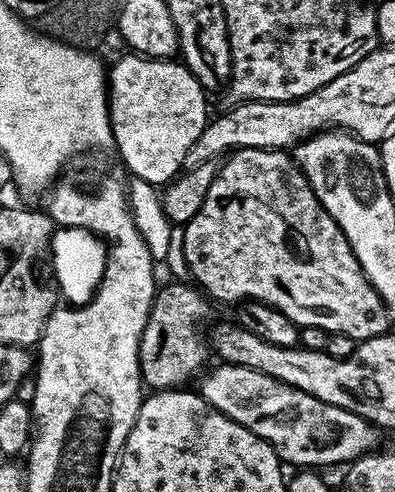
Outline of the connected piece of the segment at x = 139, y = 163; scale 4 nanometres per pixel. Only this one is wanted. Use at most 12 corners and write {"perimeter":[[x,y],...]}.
{"perimeter":[[120,57],[106,73],[114,149],[157,187],[210,120],[176,59]]}

